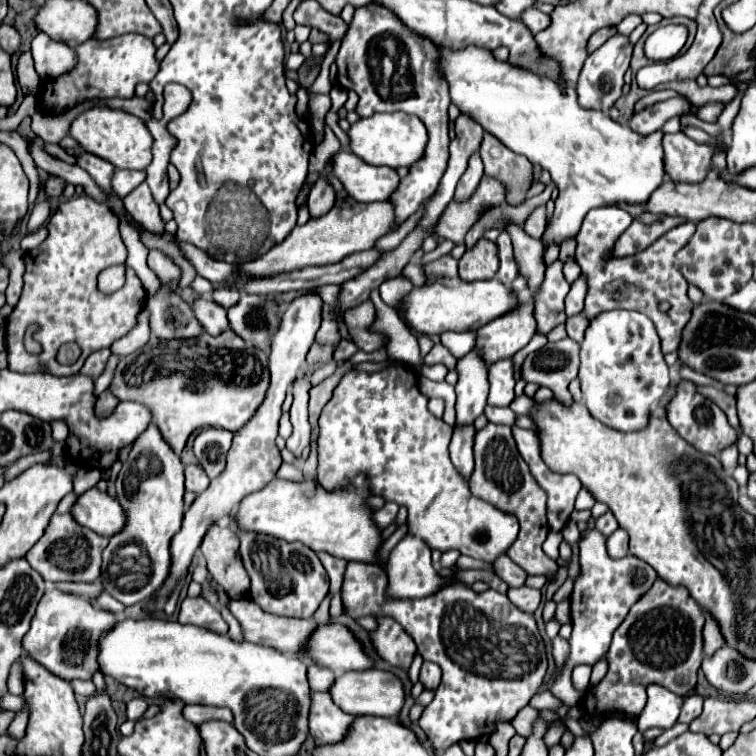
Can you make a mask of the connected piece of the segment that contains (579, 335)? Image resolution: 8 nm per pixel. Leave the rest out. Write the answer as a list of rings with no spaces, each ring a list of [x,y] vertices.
[[[576,314],[576,316],[566,320],[567,335],[578,344],[584,340],[584,330],[586,328],[588,328],[588,320],[584,318],[584,314]]]

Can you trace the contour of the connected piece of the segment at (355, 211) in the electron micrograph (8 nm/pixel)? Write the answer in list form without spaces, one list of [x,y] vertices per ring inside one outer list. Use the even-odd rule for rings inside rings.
[[[348,196],[338,198],[328,214],[322,214],[320,218],[310,218],[304,226],[296,226],[282,244],[276,244],[256,260],[242,264],[240,270],[254,276],[270,276],[270,274],[290,272],[306,266],[334,264],[346,258],[348,254],[374,248],[374,244],[382,236],[390,234],[394,226],[396,226],[396,214],[390,202],[362,204],[362,202],[352,202],[352,198]]]

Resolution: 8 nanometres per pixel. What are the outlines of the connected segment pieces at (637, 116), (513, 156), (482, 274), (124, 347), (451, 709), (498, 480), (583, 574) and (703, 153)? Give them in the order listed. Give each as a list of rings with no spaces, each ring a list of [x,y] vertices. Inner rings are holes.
[[[670,98],[664,102],[656,102],[640,112],[634,112],[630,118],[630,128],[638,134],[652,134],[664,126],[664,122],[672,116],[688,114],[690,108],[684,108],[686,102],[682,98]]]
[[[484,132],[478,152],[484,162],[484,174],[502,180],[508,188],[506,202],[510,206],[518,206],[526,190],[532,186],[532,164],[524,156],[508,150],[502,142],[498,142],[496,136],[488,132]]]
[[[482,238],[482,240],[478,240],[478,244],[472,250],[466,250],[466,254],[462,256],[460,278],[466,282],[490,280],[496,276],[498,266],[500,266],[498,246],[486,238]]]
[[[144,310],[140,316],[138,316],[138,324],[136,330],[132,330],[130,334],[126,334],[124,338],[116,340],[114,346],[110,348],[112,354],[116,354],[118,358],[124,358],[132,352],[136,352],[138,348],[142,348],[148,340],[150,340],[150,328],[148,328],[148,312]]]
[[[348,562],[342,582],[342,604],[350,618],[362,616],[392,616],[416,642],[418,652],[424,660],[436,662],[442,668],[442,682],[436,690],[434,700],[424,708],[418,726],[426,732],[428,740],[436,750],[446,750],[460,740],[488,738],[494,732],[498,720],[510,722],[518,710],[522,710],[530,698],[538,692],[548,668],[546,650],[536,622],[530,614],[518,610],[504,594],[496,590],[472,592],[468,586],[452,584],[440,590],[436,596],[420,600],[386,598],[386,572],[378,564]]]
[[[490,422],[482,430],[478,430],[474,438],[474,460],[476,468],[470,478],[470,492],[500,510],[514,514],[520,522],[518,540],[510,546],[508,556],[530,576],[552,578],[558,572],[558,564],[542,550],[542,542],[546,540],[546,534],[550,530],[546,522],[546,494],[544,490],[540,490],[540,486],[536,486],[528,464],[524,462],[524,458],[520,458],[510,426]]]
[[[592,530],[588,532],[580,542],[580,574],[574,582],[574,600],[570,596],[570,618],[572,618],[572,638],[570,638],[570,658],[566,662],[564,672],[558,676],[558,680],[552,686],[552,692],[568,706],[574,706],[582,700],[582,692],[576,692],[570,682],[570,670],[576,664],[588,664],[594,666],[604,654],[608,652],[608,646],[612,642],[614,630],[624,622],[624,616],[636,604],[654,584],[656,570],[652,566],[644,564],[640,558],[628,554],[620,560],[614,560],[606,552],[606,538]]]
[[[720,132],[706,144],[698,144],[690,140],[686,134],[664,134],[664,164],[666,174],[674,182],[688,182],[696,184],[702,182],[710,168],[712,168],[712,156],[720,150],[728,150],[728,132]]]

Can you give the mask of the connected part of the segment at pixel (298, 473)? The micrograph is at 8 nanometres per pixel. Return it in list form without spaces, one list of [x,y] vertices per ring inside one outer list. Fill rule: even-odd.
[[[282,463],[277,471],[276,477],[292,481],[300,481],[304,479],[303,472],[296,466]]]

